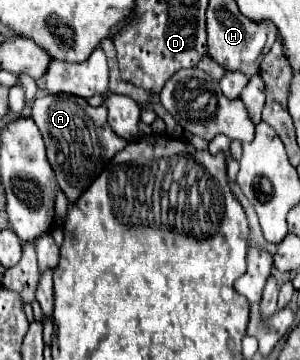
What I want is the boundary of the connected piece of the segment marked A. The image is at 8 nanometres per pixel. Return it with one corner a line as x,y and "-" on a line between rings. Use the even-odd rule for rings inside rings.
53,94
41,96
33,102
31,118
41,130
41,136
47,146
47,158
55,170
59,188
67,194
69,202
73,204
85,188
99,176
105,164
125,148
127,140
117,136
107,124
107,108
105,106
91,106
85,98
73,94

